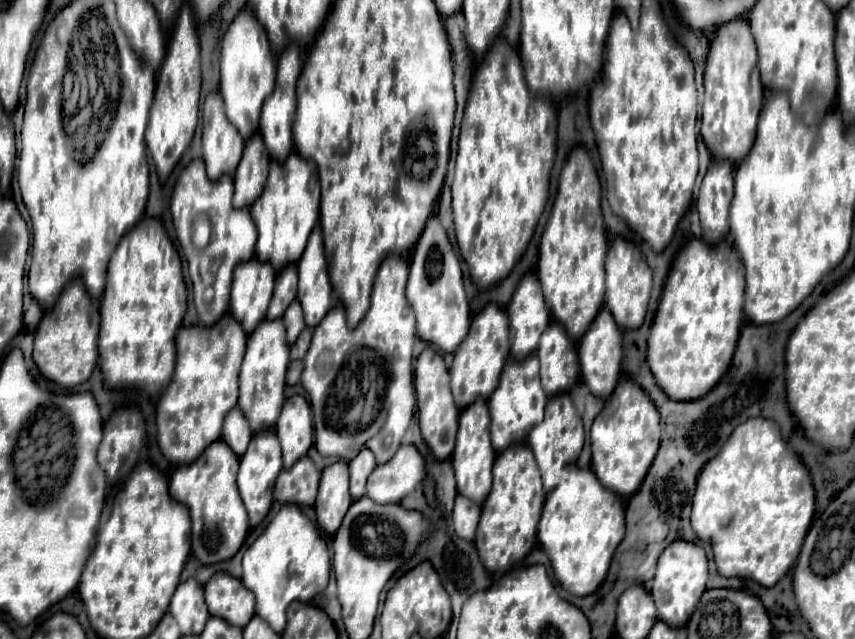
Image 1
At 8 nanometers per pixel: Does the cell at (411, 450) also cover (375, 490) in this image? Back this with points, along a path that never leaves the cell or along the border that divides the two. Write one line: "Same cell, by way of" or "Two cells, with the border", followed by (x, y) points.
Same cell, by way of (387, 491)

